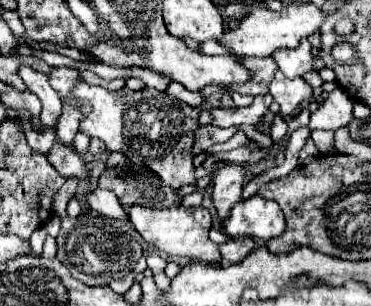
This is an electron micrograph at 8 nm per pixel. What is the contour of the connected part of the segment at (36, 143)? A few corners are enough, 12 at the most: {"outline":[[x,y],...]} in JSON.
{"outline":[[18,114],[30,148],[46,156],[56,140],[54,130],[30,130],[26,114]]}

